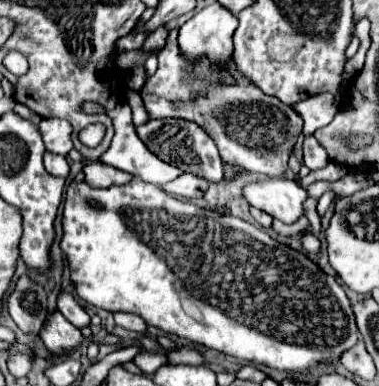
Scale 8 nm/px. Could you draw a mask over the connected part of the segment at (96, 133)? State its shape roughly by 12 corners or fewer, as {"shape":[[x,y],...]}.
{"shape":[[94,123],[78,133],[86,147],[98,147],[104,139],[104,125]]}

